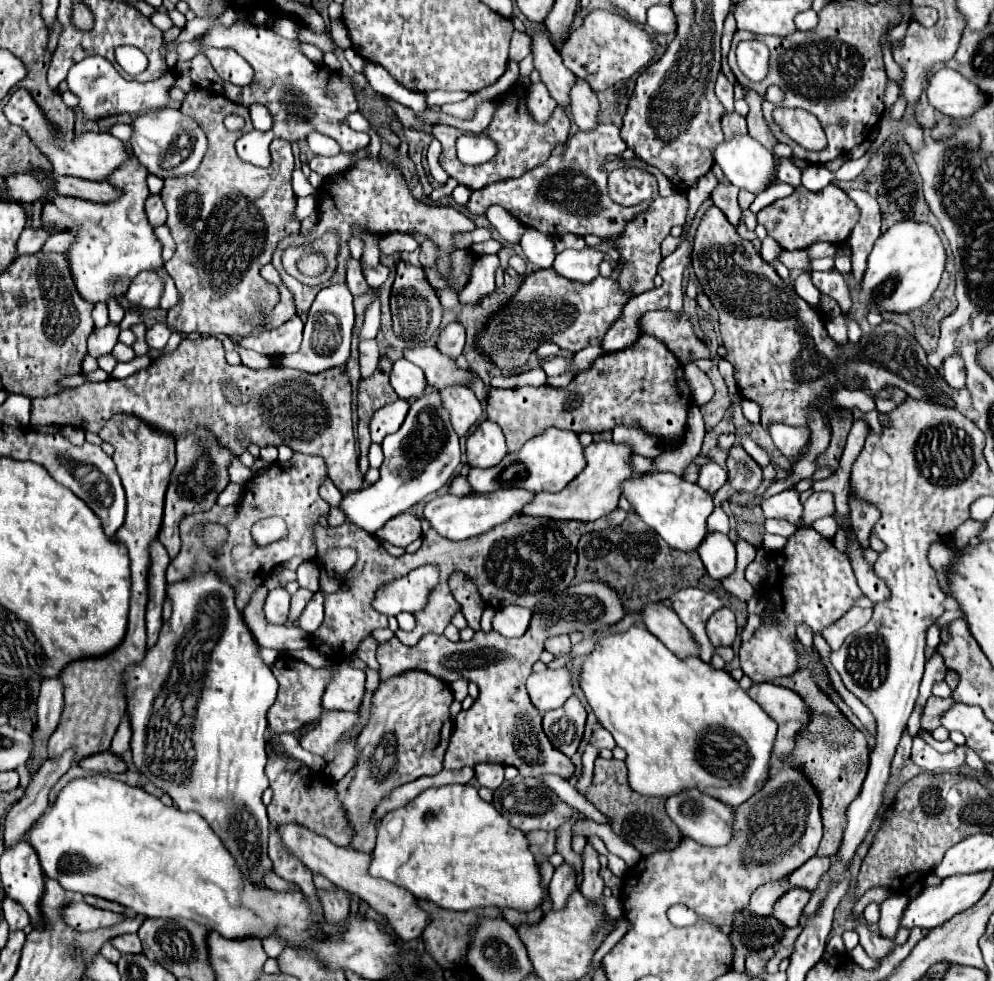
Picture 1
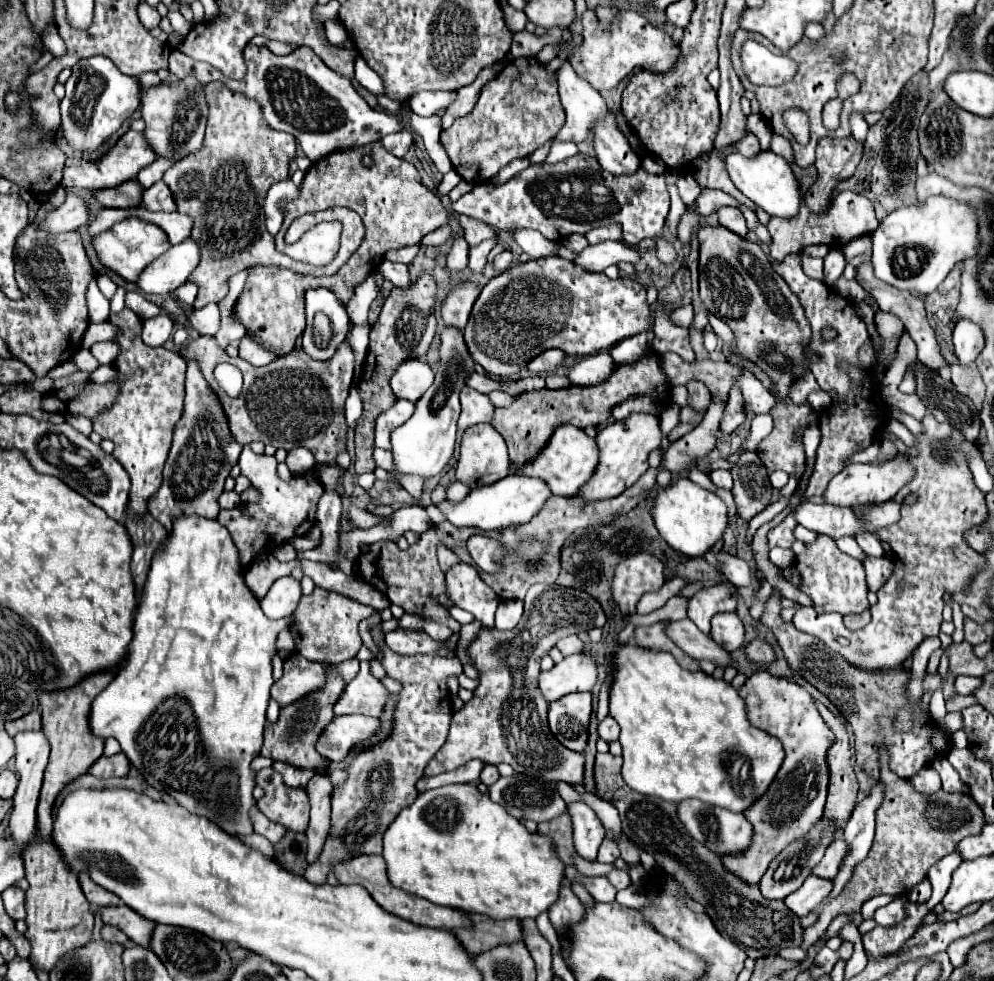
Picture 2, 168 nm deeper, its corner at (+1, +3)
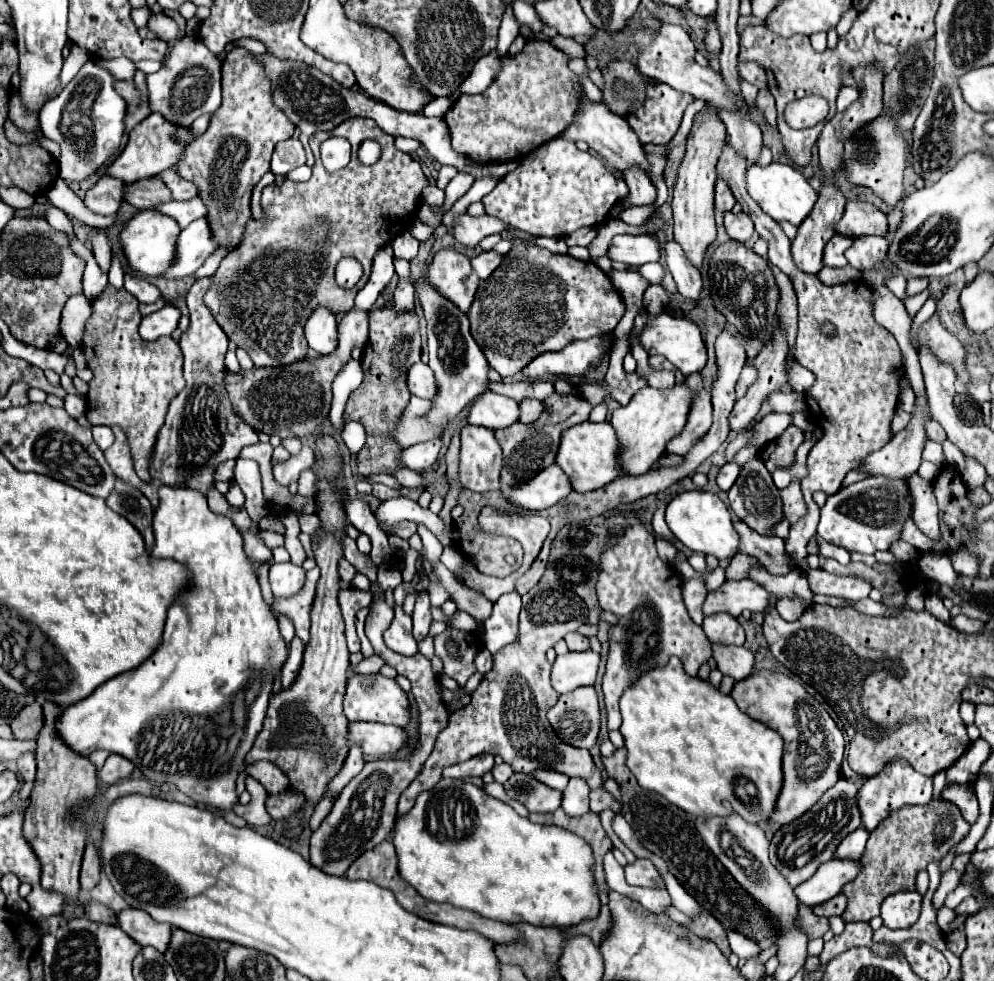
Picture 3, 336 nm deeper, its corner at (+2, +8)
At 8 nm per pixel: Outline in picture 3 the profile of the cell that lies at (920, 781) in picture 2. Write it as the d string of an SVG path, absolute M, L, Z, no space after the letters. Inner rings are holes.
M903 760L889 762L877 776L867 778L857 792L857 808L861 812L861 826L867 832L871 832L877 828L881 820L889 816L891 810L897 810L903 804L927 804L931 798L933 798L933 780L929 776L921 776Z

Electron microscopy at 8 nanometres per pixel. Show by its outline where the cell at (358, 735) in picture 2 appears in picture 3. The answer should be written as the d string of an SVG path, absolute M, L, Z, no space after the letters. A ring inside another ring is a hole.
M351 722L347 732L347 744L359 746L363 754L383 758L387 754L397 752L407 740L403 728L385 726L377 722Z

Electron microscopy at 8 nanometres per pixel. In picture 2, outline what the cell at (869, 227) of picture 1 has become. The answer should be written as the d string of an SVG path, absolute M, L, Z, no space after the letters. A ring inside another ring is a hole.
M868 263L858 267L858 283L860 283L862 287L870 289L870 293L872 293L872 295L876 297L876 301L878 301L880 311L890 311L890 313L894 313L894 315L898 315L898 317L902 319L906 331L910 333L910 337L914 339L914 343L916 343L916 347L918 347L918 361L920 361L924 367L928 367L930 371L940 371L942 367L948 367L946 359L944 359L942 353L940 353L940 345L938 345L938 339L936 339L936 331L930 327L930 323L928 323L928 319L926 319L926 311L924 311L924 303L922 303L922 301L914 299L908 291L900 291L900 289L896 289L896 287L884 283L884 281L880 281L878 277L874 277L874 269L872 269L872 265L868 265Z

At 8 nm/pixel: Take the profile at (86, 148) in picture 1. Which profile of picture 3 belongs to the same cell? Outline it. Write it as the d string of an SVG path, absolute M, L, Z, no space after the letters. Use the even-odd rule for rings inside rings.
M151 114L129 132L129 142L127 142L125 150L117 156L117 160L107 168L105 174L113 176L117 180L123 180L127 184L135 182L135 180L141 180L141 178L157 176L157 172L163 172L163 170L171 168L179 160L179 156L185 150L185 142L189 142L189 138L191 138L189 128L173 126L163 116Z

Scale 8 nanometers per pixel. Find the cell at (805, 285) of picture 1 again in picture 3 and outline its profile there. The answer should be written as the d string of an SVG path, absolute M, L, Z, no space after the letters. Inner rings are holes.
M723 142L721 156L717 162L717 178L727 182L735 200L743 206L743 212L753 220L757 234L769 242L769 262L775 264L781 272L785 272L795 286L795 294L799 300L799 334L795 342L795 358L801 366L805 366L817 376L815 386L811 388L811 392L807 392L807 406L811 414L809 420L823 430L823 436L807 456L807 476L801 480L807 514L801 516L795 524L791 524L785 548L789 556L795 562L799 562L799 568L807 572L805 576L815 594L861 600L867 598L873 588L867 580L861 580L853 574L829 574L823 568L813 570L807 564L807 544L815 534L819 522L819 506L813 502L811 496L817 490L823 490L825 494L837 492L847 472L853 470L859 464L859 460L863 460L877 448L883 448L891 440L893 434L889 430L889 424L895 414L899 390L907 384L903 372L903 356L893 334L873 320L871 290L865 282L853 280L839 286L827 286L815 274L805 274L795 268L791 256L791 240L783 234L779 224L769 214L765 214L757 206L757 202L747 194L745 168L745 158L739 152L735 152L731 144ZM825 320L835 324L837 328L837 336L831 340L819 332L819 326Z

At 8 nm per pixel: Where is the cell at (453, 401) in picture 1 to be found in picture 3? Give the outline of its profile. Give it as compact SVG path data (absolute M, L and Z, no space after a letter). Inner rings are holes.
M491 390L477 396L477 400L469 406L469 414L467 414L469 424L485 426L491 430L511 426L517 420L519 420L519 404Z

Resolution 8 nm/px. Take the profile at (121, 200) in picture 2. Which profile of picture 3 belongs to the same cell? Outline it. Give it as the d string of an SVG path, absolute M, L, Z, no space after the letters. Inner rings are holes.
M155 176L155 178L145 178L145 180L137 180L133 184L127 184L125 186L125 200L139 210L147 210L147 208L153 208L161 202L169 202L171 192Z

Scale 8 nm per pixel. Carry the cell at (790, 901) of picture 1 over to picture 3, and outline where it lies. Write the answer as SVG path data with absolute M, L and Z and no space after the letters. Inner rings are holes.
M833 858L821 864L821 868L817 868L817 872L809 880L805 880L805 884L795 886L795 896L801 904L807 904L807 906L823 904L833 896L837 896L839 890L849 880L853 880L853 876L859 874L859 870L861 870L861 864L853 860Z

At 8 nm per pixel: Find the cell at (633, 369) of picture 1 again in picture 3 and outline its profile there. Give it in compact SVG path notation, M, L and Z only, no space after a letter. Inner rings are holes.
M553 392L553 396L549 396L549 400L545 400L543 404L545 404L545 410L541 412L537 422L533 424L517 422L517 424L511 424L509 428L499 428L495 432L503 448L503 460L505 460L505 470L501 472L501 490L509 490L511 486L533 478L539 470L553 464L559 448L561 432L565 428L571 428L575 424L589 420L589 412L593 408L581 394L559 394L559 392ZM527 472L533 472L533 474L527 474Z

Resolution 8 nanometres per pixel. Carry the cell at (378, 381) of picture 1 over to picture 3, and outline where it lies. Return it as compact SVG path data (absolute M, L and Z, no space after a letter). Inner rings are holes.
M393 300L385 302L383 308L369 312L369 340L361 356L365 378L361 386L351 392L343 416L345 422L359 420L367 432L367 442L355 456L357 470L361 476L393 472L401 468L399 464L401 446L393 442L393 428L399 412L407 406L411 398L405 384L407 370L421 358L421 332L417 334L417 328L419 328L417 312L415 310L401 314L393 312Z

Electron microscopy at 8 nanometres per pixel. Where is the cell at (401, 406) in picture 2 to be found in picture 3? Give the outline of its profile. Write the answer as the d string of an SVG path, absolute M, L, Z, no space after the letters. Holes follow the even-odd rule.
M411 396L407 408L401 412L399 420L397 420L397 428L393 432L395 442L401 448L409 448L417 442L427 442L439 436L439 432L435 432L431 426L427 428L427 422L423 420L423 414L429 408L429 400L421 400L417 396Z

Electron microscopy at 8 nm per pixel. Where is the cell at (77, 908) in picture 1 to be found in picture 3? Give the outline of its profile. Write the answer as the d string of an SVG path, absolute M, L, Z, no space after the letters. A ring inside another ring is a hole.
M125 908L117 914L119 928L125 930L137 944L153 946L159 952L165 952L171 936L171 924L159 924L147 916L147 912Z

